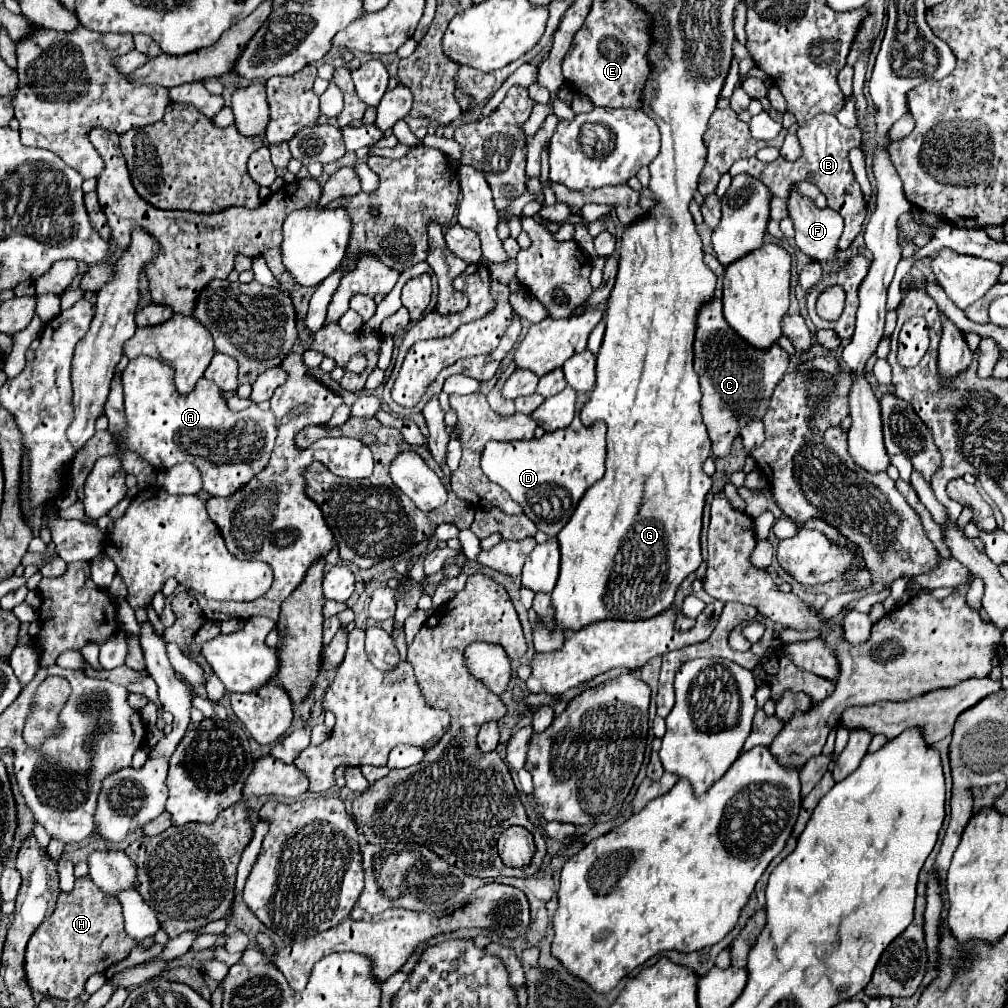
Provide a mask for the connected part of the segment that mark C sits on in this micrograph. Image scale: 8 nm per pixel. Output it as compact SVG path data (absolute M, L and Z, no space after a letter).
M711 254L705 256L705 264L717 276L717 290L715 300L709 306L705 306L705 310L701 310L697 318L695 372L701 380L701 392L703 392L701 414L709 438L713 442L713 458L725 458L729 456L733 440L739 436L741 428L745 428L751 420L759 420L767 412L771 394L789 368L789 354L777 344L765 350L755 348L733 332L733 328L727 324L723 316L723 304L721 304L721 286L725 268Z

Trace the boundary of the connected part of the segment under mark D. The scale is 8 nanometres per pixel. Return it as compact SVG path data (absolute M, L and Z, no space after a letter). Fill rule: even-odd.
M576 401L575 420L567 428L545 432L541 438L533 440L513 440L513 442L487 442L481 454L483 474L505 488L511 498L523 506L525 516L529 516L539 530L547 536L557 536L559 530L569 522L577 502L583 492L593 486L605 474L605 422L595 422L593 426L583 426L577 418L582 408Z

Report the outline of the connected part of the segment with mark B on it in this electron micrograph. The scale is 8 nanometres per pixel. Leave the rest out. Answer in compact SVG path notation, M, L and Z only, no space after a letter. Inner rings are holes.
M821 114L821 116L813 118L813 122L809 122L809 126L799 128L797 138L799 138L799 144L803 148L803 154L795 162L787 162L779 156L775 162L765 164L765 162L757 160L755 156L751 156L751 158L737 160L731 166L729 174L735 176L735 174L745 172L745 174L751 174L755 178L761 178L761 182L765 182L769 186L769 190L773 194L773 202L771 202L771 218L773 220L781 220L781 218L789 216L787 200L789 200L791 186L795 186L803 180L819 186L819 190L827 198L827 206L837 210L845 220L845 230L843 230L843 236L839 240L839 250L847 250L851 246L851 242L855 240L855 236L861 232L861 224L867 216L867 204L863 200L861 188L859 188L855 174L851 170L851 164L849 164L849 150L861 146L861 130L857 126L847 128L847 126L839 124L839 120L831 114Z

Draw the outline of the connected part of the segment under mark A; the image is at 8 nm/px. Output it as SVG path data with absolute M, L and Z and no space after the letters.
M139 356L129 360L123 372L125 390L125 428L119 432L125 452L135 452L139 458L149 462L155 470L169 470L181 462L191 462L199 468L203 478L203 490L211 496L227 496L239 490L249 478L253 478L269 462L275 444L275 418L269 410L261 410L257 404L241 412L233 412L227 406L223 390L207 378L201 378L193 392L179 394L175 390L175 370L165 362L151 356Z

